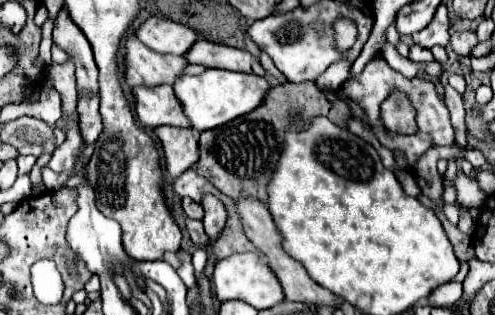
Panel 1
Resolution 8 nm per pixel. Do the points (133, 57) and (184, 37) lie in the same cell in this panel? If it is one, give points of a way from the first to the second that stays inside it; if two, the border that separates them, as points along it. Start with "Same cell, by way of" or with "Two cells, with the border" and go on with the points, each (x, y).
Two cells, with the border (135, 35), (146, 46), (148, 46), (148, 48), (154, 50), (154, 52), (159, 52), (160, 54), (175, 54), (183, 56)

